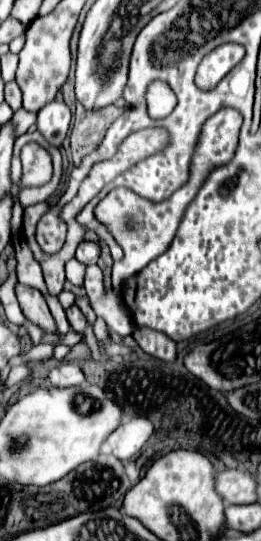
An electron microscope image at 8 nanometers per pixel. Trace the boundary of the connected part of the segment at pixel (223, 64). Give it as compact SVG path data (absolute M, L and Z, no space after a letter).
M222 44L222 46L214 48L210 54L204 56L204 60L198 66L198 71L195 75L196 85L206 91L207 87L215 87L242 58L244 58L244 48L240 44Z

